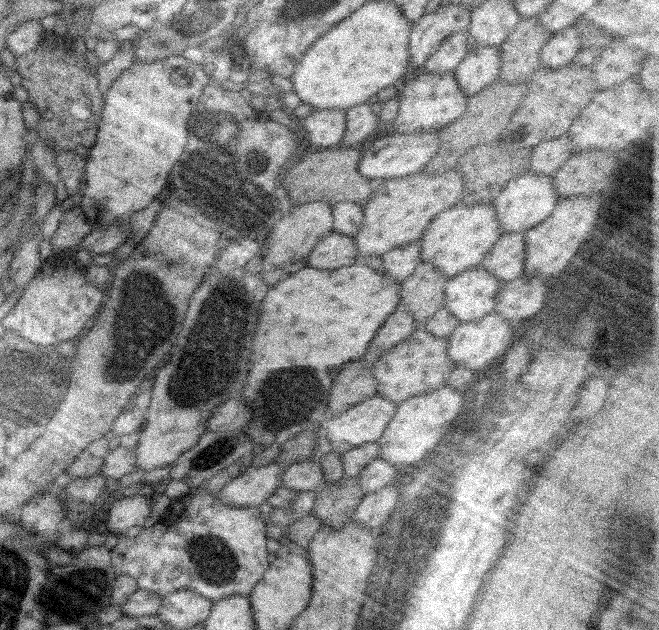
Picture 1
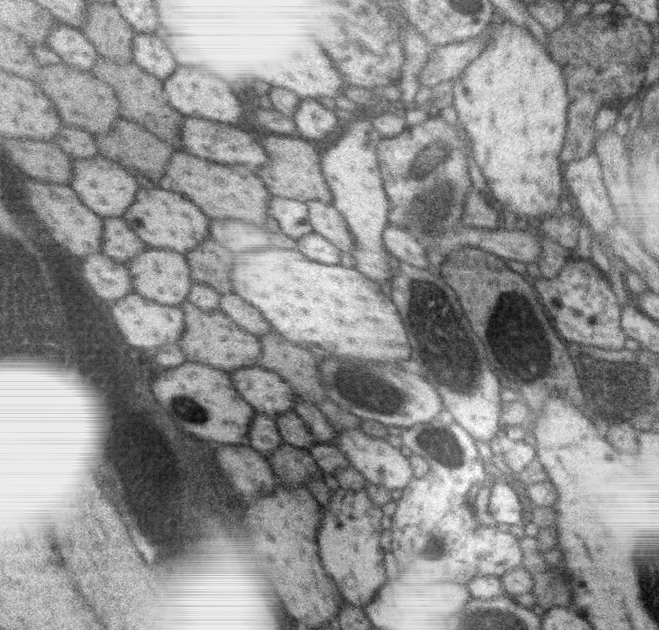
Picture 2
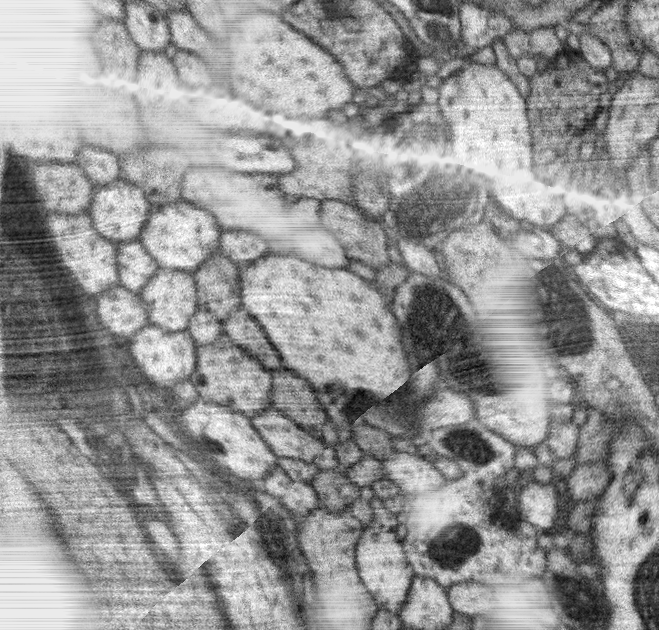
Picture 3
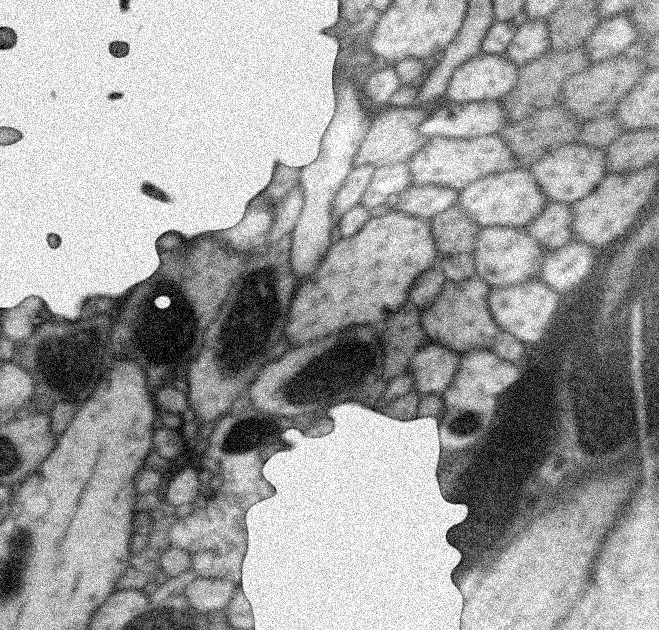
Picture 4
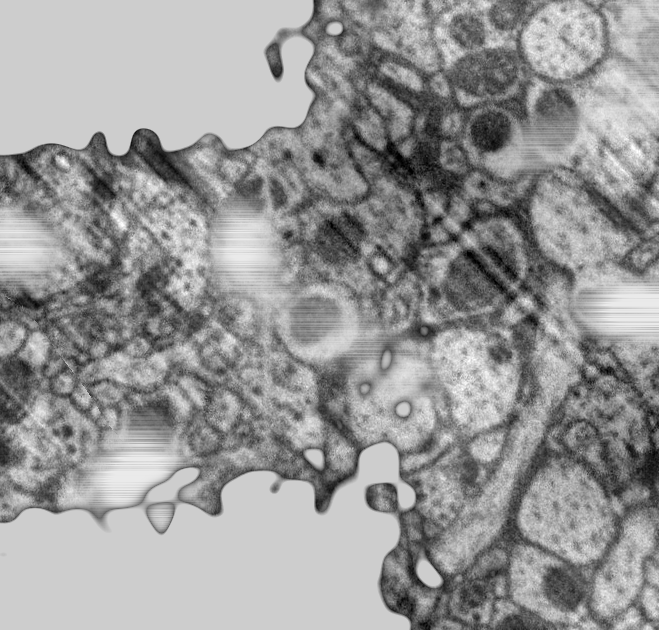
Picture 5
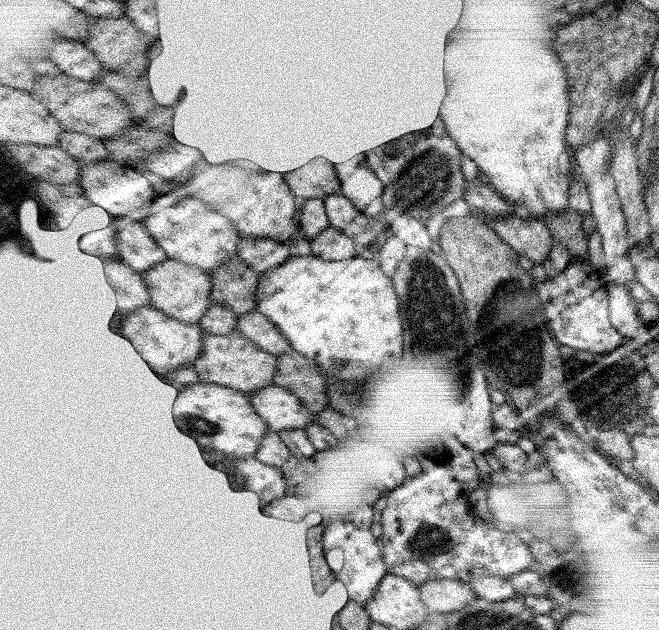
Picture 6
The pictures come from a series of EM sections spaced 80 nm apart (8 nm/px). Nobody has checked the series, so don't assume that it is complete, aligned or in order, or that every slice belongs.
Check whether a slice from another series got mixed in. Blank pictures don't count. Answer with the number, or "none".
5

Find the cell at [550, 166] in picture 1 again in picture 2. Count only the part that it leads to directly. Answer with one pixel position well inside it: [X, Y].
[80, 145]

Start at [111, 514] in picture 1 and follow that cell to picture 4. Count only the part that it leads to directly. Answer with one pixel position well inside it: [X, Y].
[183, 490]

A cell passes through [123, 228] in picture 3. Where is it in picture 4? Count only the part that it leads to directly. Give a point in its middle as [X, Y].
[568, 172]

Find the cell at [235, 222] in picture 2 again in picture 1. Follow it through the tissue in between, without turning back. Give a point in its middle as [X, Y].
[399, 262]

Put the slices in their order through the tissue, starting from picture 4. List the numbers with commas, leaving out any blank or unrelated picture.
4, 2, 6, 3, 1

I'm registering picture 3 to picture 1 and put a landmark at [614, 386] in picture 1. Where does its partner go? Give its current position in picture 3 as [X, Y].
[45, 408]

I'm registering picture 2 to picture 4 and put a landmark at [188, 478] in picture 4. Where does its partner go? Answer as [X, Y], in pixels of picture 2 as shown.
[493, 492]

